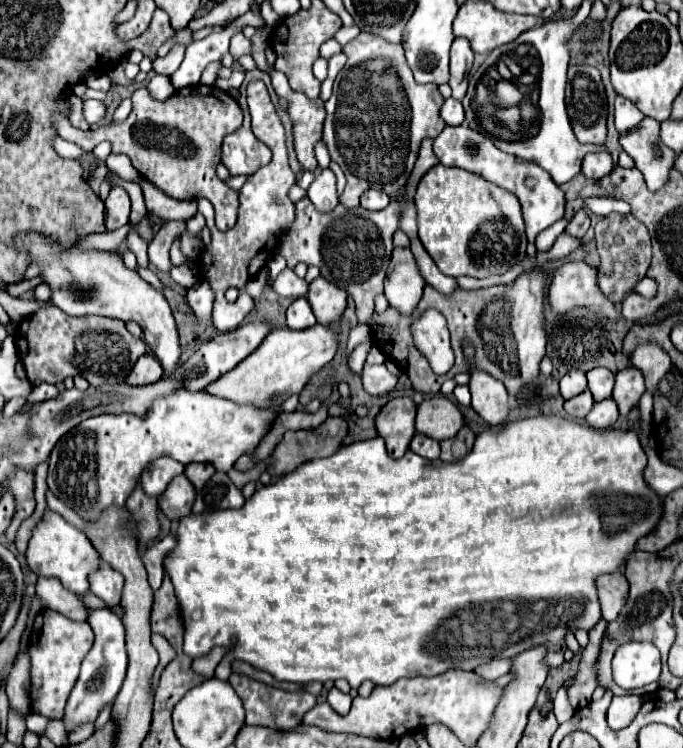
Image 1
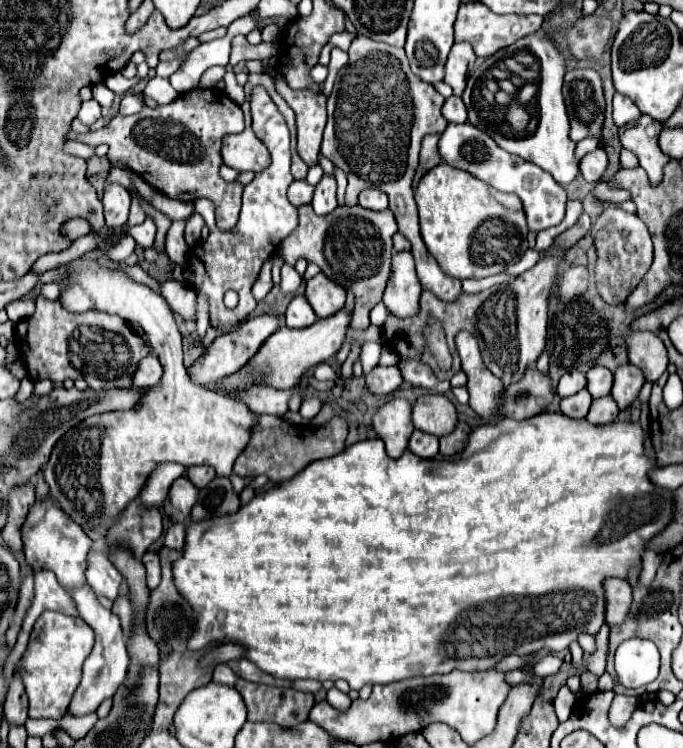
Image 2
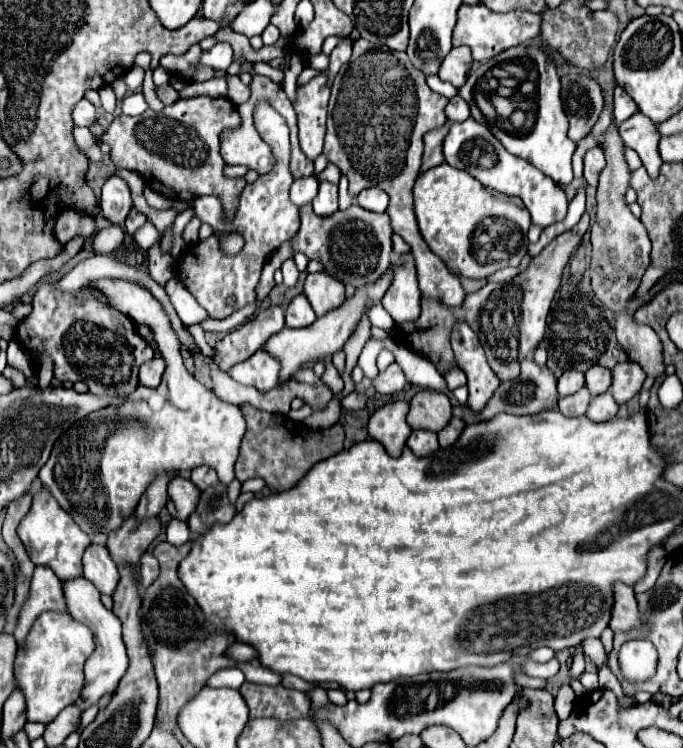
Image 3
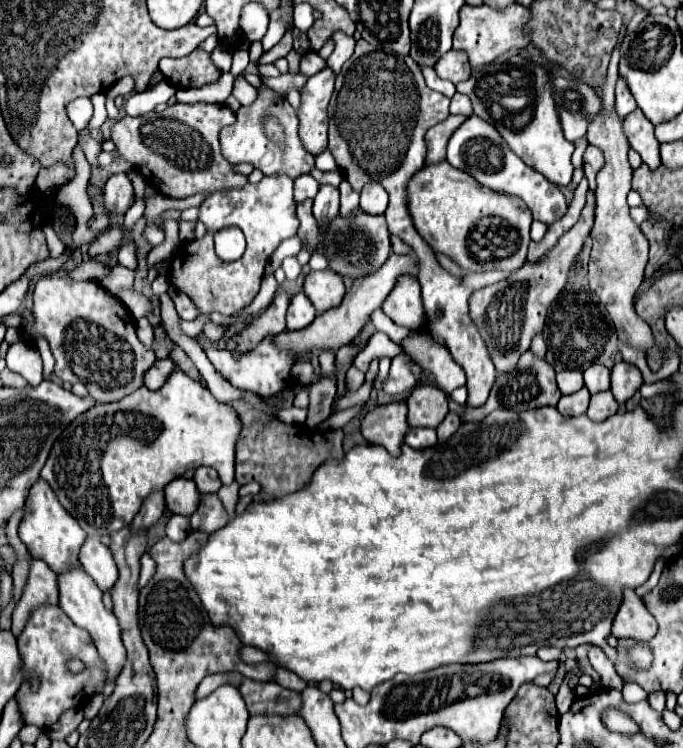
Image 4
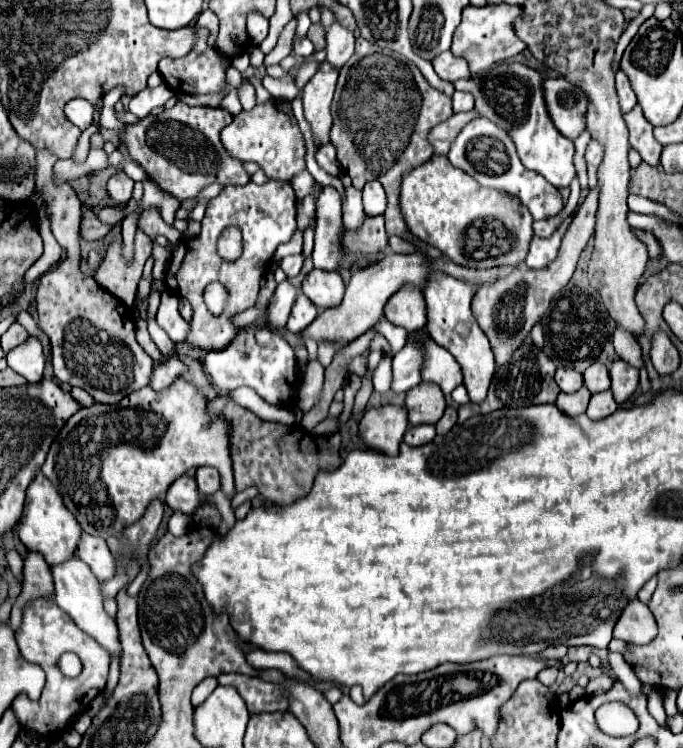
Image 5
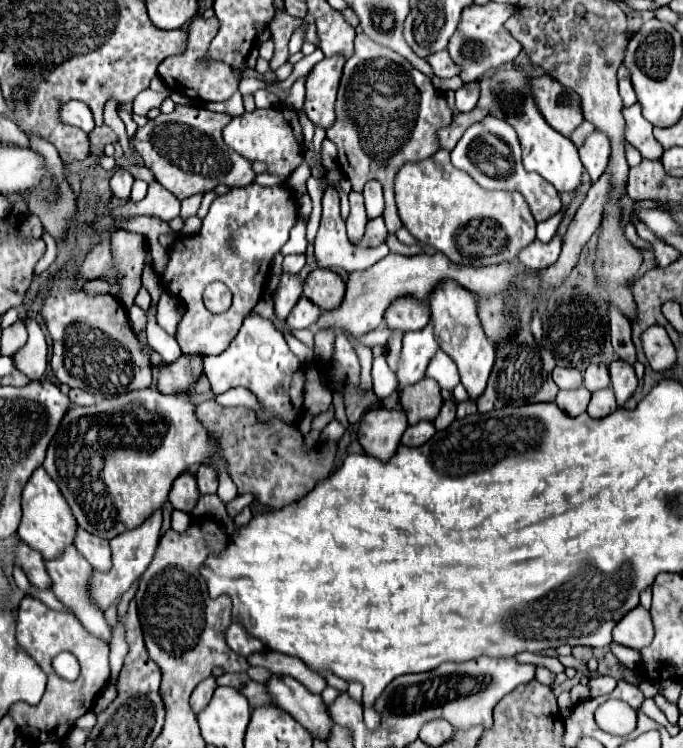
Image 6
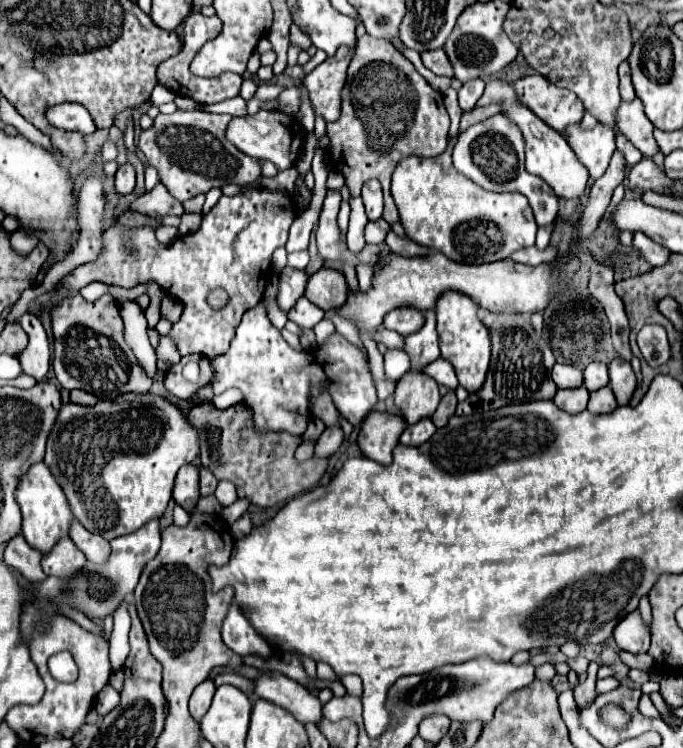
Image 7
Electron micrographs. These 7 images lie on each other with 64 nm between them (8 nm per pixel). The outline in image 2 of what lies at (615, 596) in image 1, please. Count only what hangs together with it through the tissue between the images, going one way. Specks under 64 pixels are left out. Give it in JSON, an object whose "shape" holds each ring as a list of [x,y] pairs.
{"shape":[[[620,578],[604,580],[604,598],[606,598],[606,622],[610,622],[610,626],[622,624],[632,604],[630,584]]]}

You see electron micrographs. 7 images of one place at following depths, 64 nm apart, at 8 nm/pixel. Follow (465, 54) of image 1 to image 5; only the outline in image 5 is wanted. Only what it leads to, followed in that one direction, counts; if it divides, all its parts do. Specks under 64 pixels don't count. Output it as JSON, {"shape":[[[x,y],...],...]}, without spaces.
{"shape":[[[442,52],[440,56],[436,56],[432,60],[432,66],[436,70],[436,74],[448,82],[456,82],[460,78],[468,78],[470,70],[466,60],[460,60],[456,56],[452,56],[452,52]]]}

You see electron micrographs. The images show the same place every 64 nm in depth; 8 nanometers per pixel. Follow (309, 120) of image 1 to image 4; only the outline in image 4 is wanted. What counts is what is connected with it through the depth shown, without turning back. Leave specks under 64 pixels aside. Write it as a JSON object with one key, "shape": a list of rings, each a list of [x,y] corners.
{"shape":[[[324,68],[310,76],[300,90],[300,140],[312,156],[324,152],[328,144],[328,102],[334,90],[334,78],[336,74],[330,68]]]}

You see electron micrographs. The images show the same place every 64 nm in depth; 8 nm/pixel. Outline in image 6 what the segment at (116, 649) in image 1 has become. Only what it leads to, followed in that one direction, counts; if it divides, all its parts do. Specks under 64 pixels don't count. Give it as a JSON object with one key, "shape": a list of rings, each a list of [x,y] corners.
{"shape":[[[68,546],[64,550],[64,554],[60,558],[54,558],[48,562],[48,574],[52,578],[52,592],[56,594],[56,598],[78,618],[78,622],[94,636],[98,636],[100,640],[108,642],[112,640],[112,628],[108,626],[104,612],[92,602],[90,598],[90,578],[92,578],[92,566],[78,554],[78,550],[74,546]]]}

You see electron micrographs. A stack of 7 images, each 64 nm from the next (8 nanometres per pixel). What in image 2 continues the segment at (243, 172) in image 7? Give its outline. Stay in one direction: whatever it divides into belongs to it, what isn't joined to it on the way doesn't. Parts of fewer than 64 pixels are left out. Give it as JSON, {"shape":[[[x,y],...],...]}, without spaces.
{"shape":[[[190,90],[186,94],[180,94],[176,100],[172,100],[166,106],[156,106],[150,108],[144,104],[144,108],[138,114],[132,116],[114,116],[108,126],[96,130],[96,132],[86,132],[86,134],[76,134],[72,128],[68,130],[68,140],[78,140],[88,146],[98,146],[98,144],[108,144],[108,160],[120,160],[134,172],[138,172],[154,190],[166,194],[168,198],[176,200],[186,200],[194,202],[198,198],[208,198],[216,204],[216,214],[218,214],[218,228],[220,230],[230,230],[238,222],[240,214],[240,198],[242,198],[242,184],[238,182],[224,182],[218,174],[218,168],[222,166],[222,156],[220,156],[220,146],[222,138],[228,132],[242,132],[244,130],[244,116],[240,106],[228,98],[224,90]]]}

